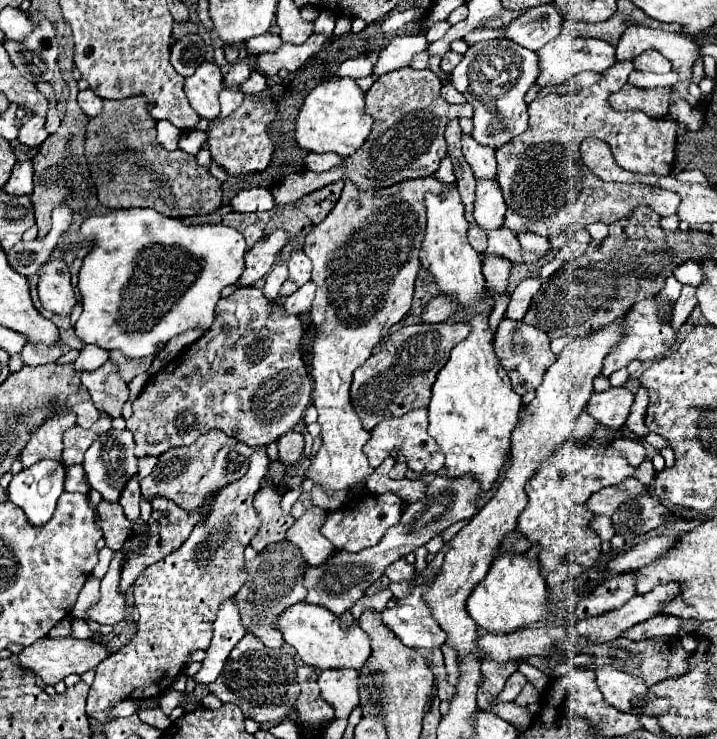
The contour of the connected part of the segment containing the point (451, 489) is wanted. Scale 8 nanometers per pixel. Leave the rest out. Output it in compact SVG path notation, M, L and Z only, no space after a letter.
M512 456L506 458L498 480L492 484L492 488L488 492L480 490L480 482L476 482L476 478L468 478L468 476L464 476L464 478L436 476L428 484L424 500L408 504L404 514L402 514L400 524L390 528L384 534L384 538L380 540L380 544L376 544L372 548L364 548L360 552L334 552L324 564L308 566L308 570L304 572L304 588L308 590L304 602L324 606L336 616L340 616L344 610L352 608L354 602L364 596L364 590L384 574L388 564L392 564L394 560L400 560L406 554L414 552L414 548L424 546L434 534L444 532L454 522L464 520L464 518L472 518L492 498L492 494L496 492L496 486L500 486L500 482L502 482L502 478L504 478L510 464L512 464Z

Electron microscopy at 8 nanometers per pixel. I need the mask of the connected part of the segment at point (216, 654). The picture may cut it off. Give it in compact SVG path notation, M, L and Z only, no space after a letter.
M228 598L218 610L218 618L214 622L214 636L212 636L210 646L206 648L206 658L202 662L202 668L194 676L196 682L198 684L216 682L230 650L242 638L244 638L244 628L240 624L240 614L238 614L232 598Z

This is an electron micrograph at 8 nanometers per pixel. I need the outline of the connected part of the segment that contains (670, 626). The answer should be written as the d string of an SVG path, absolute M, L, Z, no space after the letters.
M654 616L646 622L640 622L632 628L628 628L622 636L626 638L632 638L632 640L644 640L648 636L676 636L678 630L686 628L688 634L694 632L694 620L688 620L688 622L682 622L678 618L660 618L660 616Z

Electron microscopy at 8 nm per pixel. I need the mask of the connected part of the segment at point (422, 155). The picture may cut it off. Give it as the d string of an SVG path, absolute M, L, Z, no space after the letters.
M400 68L386 76L380 76L366 92L366 112L374 116L374 126L360 150L348 156L342 168L316 174L312 170L286 176L276 188L272 188L276 204L292 204L304 194L310 194L330 182L352 180L358 188L384 188L402 180L424 178L438 170L440 158L446 154L444 128L452 118L472 118L470 104L450 104L440 96L442 82L430 70Z

